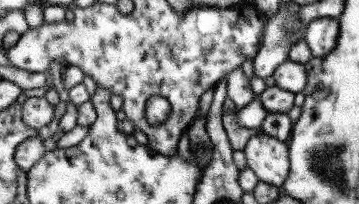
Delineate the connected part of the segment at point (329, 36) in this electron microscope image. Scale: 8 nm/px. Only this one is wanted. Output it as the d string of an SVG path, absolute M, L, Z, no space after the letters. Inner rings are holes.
M316 18L304 28L301 38L308 45L312 56L318 58L334 48L338 36L338 21L332 18Z

